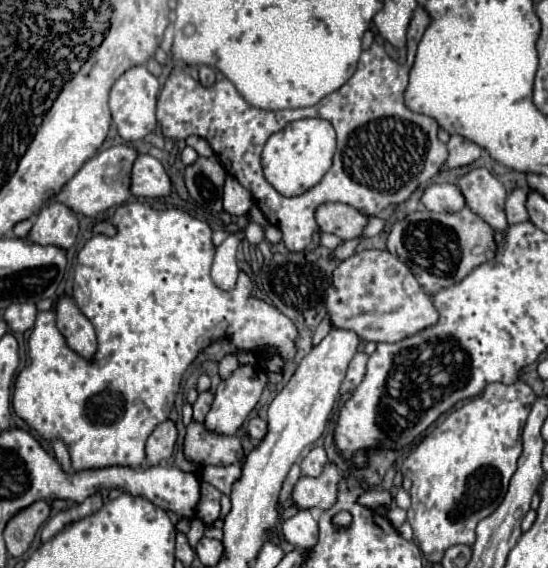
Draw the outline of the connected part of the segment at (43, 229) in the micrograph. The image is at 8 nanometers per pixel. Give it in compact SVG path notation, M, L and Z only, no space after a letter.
M52 203L40 209L40 215L26 235L28 243L54 245L60 249L70 249L76 241L78 217L62 203Z

